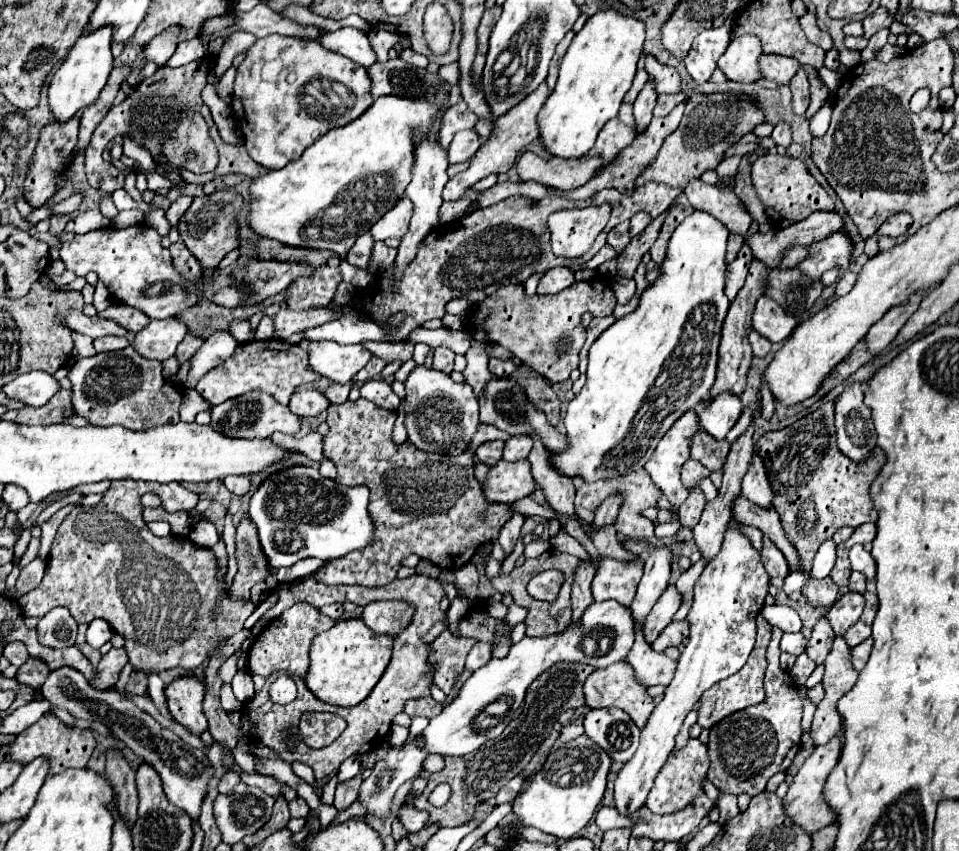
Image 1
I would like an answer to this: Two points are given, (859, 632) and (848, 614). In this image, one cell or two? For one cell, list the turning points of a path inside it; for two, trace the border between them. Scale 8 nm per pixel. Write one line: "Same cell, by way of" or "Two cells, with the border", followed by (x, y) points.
Two cells, with the border (843, 637), (844, 634), (854, 624), (856, 624), (858, 620), (861, 619)

